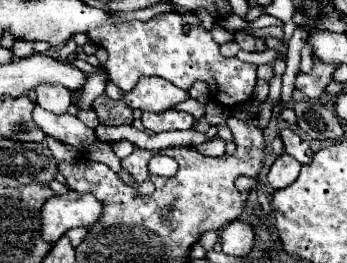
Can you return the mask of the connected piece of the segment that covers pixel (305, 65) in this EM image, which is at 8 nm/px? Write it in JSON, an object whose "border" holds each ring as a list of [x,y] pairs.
{"border":[[[306,40],[304,48],[302,48],[302,60],[300,60],[300,70],[298,72],[310,72],[310,70],[312,70],[312,46]]]}

